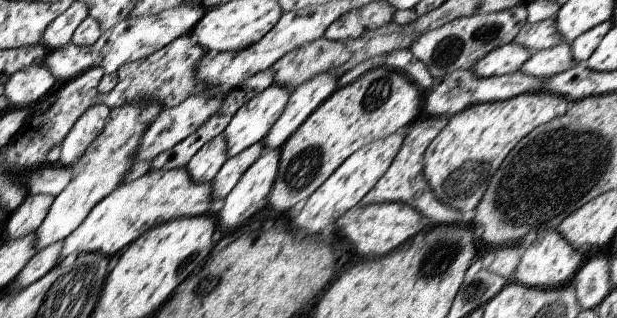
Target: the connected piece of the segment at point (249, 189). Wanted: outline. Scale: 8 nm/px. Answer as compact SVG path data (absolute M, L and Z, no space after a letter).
M280 148L264 151L245 170L237 185L226 195L223 205L214 215L223 227L237 227L259 211L268 201L280 162Z

